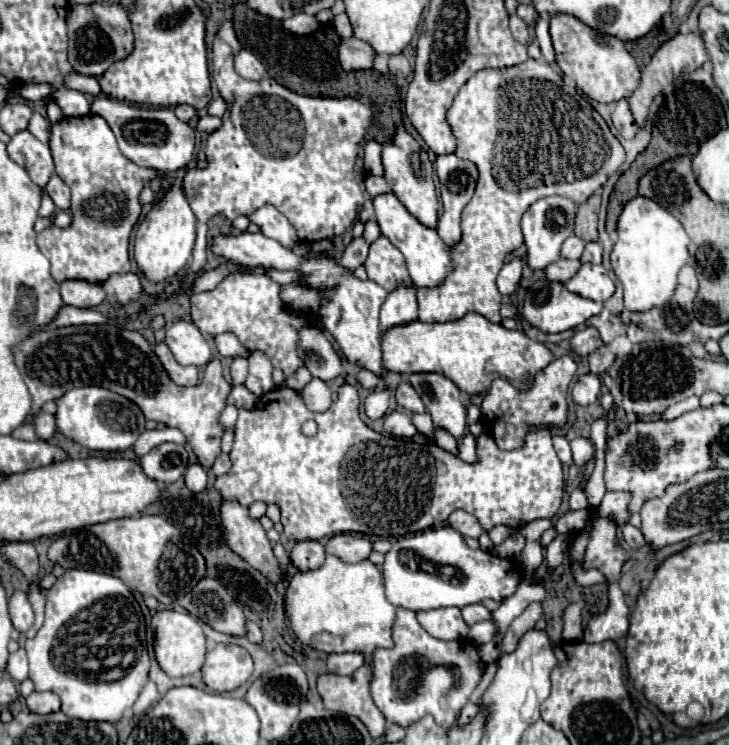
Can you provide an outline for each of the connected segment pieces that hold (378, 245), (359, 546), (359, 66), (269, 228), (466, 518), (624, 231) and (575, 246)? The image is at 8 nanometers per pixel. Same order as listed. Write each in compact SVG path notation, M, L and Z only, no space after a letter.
M373 242L365 260L365 268L369 278L375 284L383 286L387 292L391 292L395 284L411 282L405 258L391 242Z
M337 534L331 536L329 542L325 544L325 550L329 554L335 554L343 562L361 562L367 560L369 554L373 552L371 540L363 536L353 536L353 534Z
M347 38L338 48L339 64L347 72L372 69L375 56L375 50L359 38Z
M269 204L263 206L263 208L259 208L259 210L255 210L249 216L249 220L255 222L265 236L277 240L279 244L283 244L289 250L293 250L297 244L301 244L301 240L295 234L295 228L287 220L287 216L283 216L277 208L271 208Z
M455 510L449 516L449 524L455 530L459 530L463 536L469 536L469 538L479 538L483 534L483 528L481 528L479 520L475 516L471 516L469 512L463 512L463 510Z
M635 196L623 206L617 232L619 238L611 252L611 264L625 292L625 308L643 312L665 304L677 286L677 272L689 260L689 236L681 222L657 202L645 196Z
M569 236L569 238L563 242L561 256L563 256L563 258L581 258L583 246L585 246L583 240L579 240L577 236Z

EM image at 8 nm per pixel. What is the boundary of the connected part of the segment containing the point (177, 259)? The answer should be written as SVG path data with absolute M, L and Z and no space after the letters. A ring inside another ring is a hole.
M179 188L169 190L165 198L151 208L151 212L139 224L133 244L133 258L149 282L163 282L189 264L195 244L195 224L195 214L191 212L185 194Z

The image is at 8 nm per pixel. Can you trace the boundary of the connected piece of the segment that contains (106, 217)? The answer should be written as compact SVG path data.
M87 114L81 118L63 118L51 128L51 152L55 162L55 172L61 180L71 188L71 216L73 222L67 228L49 226L41 234L37 234L39 250L51 262L51 276L55 282L65 280L85 280L91 284L103 284L111 274L129 272L129 234L139 220L141 204L139 194L143 190L145 178L157 178L157 170L137 166L129 158L125 158L115 142L115 136L105 122L105 118L97 114Z

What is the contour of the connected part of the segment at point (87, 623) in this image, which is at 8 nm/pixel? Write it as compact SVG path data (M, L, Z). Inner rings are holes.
M73 568L57 578L47 594L45 622L37 636L25 642L25 650L29 658L29 678L33 680L35 690L57 692L61 696L61 712L85 722L117 722L123 712L133 706L149 676L149 654L141 606L123 580L101 572Z

